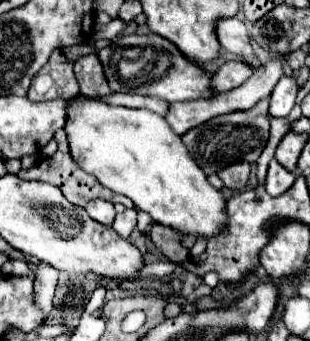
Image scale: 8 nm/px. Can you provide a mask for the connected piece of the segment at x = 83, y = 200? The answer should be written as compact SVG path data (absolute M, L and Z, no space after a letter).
M59 130L59 132L57 132L57 142L59 142L59 150L55 152L55 156L39 160L33 168L29 168L29 170L21 170L19 176L21 176L23 180L39 180L39 182L47 182L47 184L53 184L53 186L61 188L63 196L65 196L73 206L81 206L81 208L83 208L89 200L103 198L103 200L109 200L109 202L113 202L113 204L121 202L121 204L125 204L127 208L133 208L133 202L131 202L129 198L119 196L119 194L111 192L109 188L101 186L93 174L89 174L89 172L85 172L85 170L81 170L81 168L77 166L77 162L71 158L69 142L67 142L67 134L65 134L65 130Z

